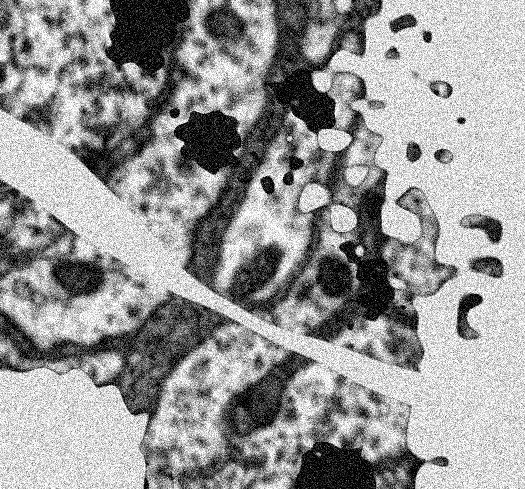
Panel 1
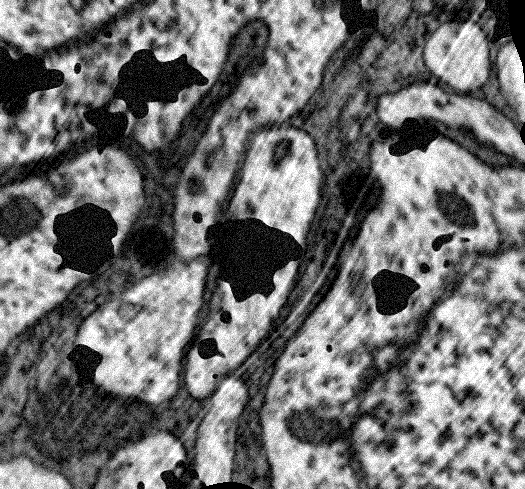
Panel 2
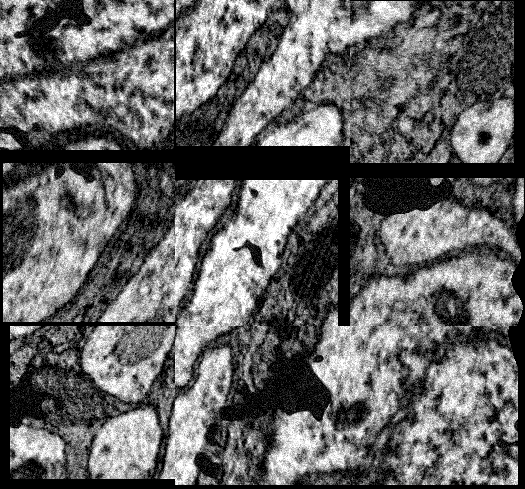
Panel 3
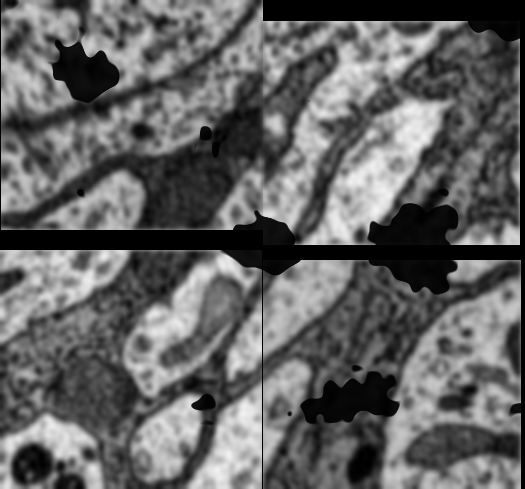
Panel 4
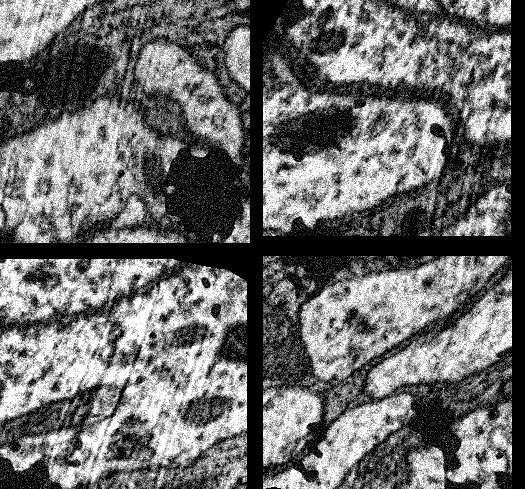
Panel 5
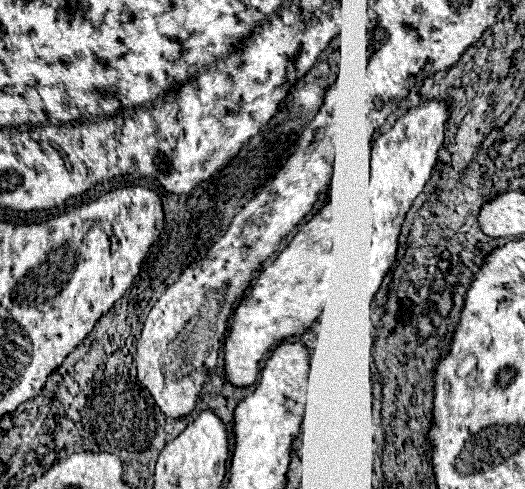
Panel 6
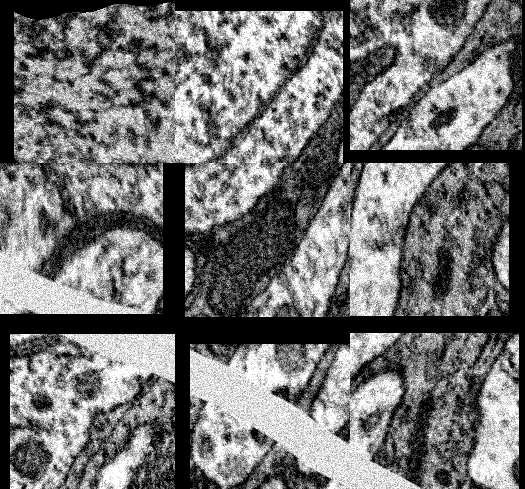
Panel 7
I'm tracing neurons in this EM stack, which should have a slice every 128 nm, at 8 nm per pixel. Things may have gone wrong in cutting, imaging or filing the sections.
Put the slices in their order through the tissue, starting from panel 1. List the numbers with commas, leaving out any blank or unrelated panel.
1, 2, 5, 3, 6, 4, 7

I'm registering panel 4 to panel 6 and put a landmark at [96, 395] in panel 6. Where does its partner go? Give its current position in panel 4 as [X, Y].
[63, 374]

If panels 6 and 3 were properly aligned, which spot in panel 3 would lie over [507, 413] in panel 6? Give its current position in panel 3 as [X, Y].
[377, 442]

